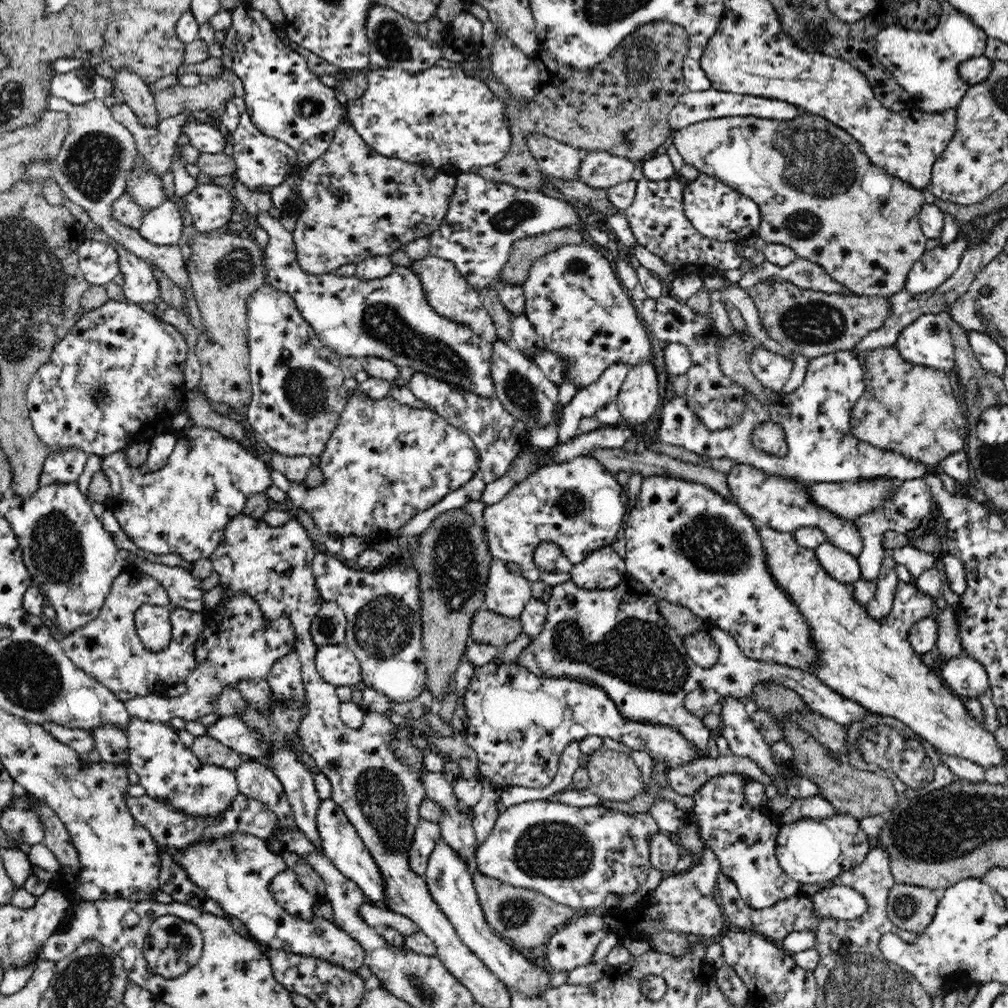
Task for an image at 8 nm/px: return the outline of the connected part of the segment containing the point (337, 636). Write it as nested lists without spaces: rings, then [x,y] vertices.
[[[324,601],[312,620],[310,635],[318,647],[344,644],[347,619],[343,608],[334,601]]]

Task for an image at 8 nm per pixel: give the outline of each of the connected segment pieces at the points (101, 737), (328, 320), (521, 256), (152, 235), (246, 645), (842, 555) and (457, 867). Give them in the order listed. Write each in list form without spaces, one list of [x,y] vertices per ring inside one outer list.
[[[100,726],[100,728],[92,728],[92,737],[94,737],[94,744],[98,750],[102,761],[118,764],[128,765],[128,739],[124,730],[119,726]]]
[[[262,211],[256,216],[256,220],[258,226],[269,236],[268,244],[263,250],[268,284],[292,296],[300,314],[316,331],[324,346],[341,356],[358,359],[368,356],[383,358],[392,361],[398,368],[414,368],[416,372],[425,372],[438,380],[460,387],[465,392],[476,393],[481,397],[495,396],[494,379],[490,377],[493,344],[459,321],[440,316],[440,313],[428,304],[420,276],[411,267],[394,267],[388,276],[380,280],[359,280],[356,275],[347,279],[336,276],[335,271],[315,275],[306,272],[298,263],[292,233],[286,230],[278,218],[268,215],[268,211]]]
[[[556,228],[550,232],[536,236],[526,236],[512,244],[508,262],[499,274],[499,280],[506,285],[522,287],[528,279],[528,272],[536,258],[554,252],[562,244],[582,244],[585,235],[572,228]]]
[[[164,199],[162,204],[148,211],[139,226],[139,233],[152,244],[158,246],[174,246],[182,236],[184,220],[179,206]]]
[[[248,594],[223,598],[219,605],[203,611],[206,618],[203,634],[196,638],[194,655],[198,666],[187,678],[182,689],[161,696],[135,696],[125,702],[128,714],[138,720],[168,723],[172,718],[184,721],[199,720],[214,710],[224,686],[235,686],[242,679],[261,679],[267,676],[273,664],[294,652],[295,629],[290,616],[280,616],[272,623],[264,619],[258,603]]]
[[[824,542],[814,549],[816,559],[820,561],[822,568],[842,584],[853,584],[860,579],[860,564],[856,557],[842,551],[835,545]]]
[[[440,838],[428,858],[428,866],[424,874],[430,895],[434,897],[440,910],[453,924],[460,940],[508,989],[512,988],[514,992],[520,992],[529,998],[540,996],[542,992],[551,987],[548,972],[532,964],[524,951],[509,945],[492,932],[479,903],[473,876],[468,873],[466,865],[466,862]]]

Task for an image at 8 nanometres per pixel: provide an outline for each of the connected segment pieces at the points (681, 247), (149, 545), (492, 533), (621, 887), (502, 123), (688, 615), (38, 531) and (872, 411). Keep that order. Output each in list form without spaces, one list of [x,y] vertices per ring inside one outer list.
[[[642,177],[637,180],[634,200],[622,212],[639,244],[670,264],[673,269],[671,278],[693,275],[704,278],[744,265],[742,243],[712,240],[693,227],[683,209],[683,192],[682,184],[676,179],[648,180]]]
[[[192,426],[178,437],[166,464],[156,472],[141,474],[130,466],[122,450],[103,457],[101,470],[108,476],[112,498],[109,502],[120,529],[142,551],[156,556],[176,554],[191,564],[209,559],[223,539],[230,520],[243,515],[246,502],[257,493],[265,493],[274,483],[266,464],[238,441],[206,427]]]
[[[578,456],[552,466],[540,466],[526,477],[524,482],[514,485],[503,500],[485,508],[481,523],[484,524],[485,537],[492,557],[505,564],[516,564],[526,580],[536,582],[541,580],[551,587],[570,581],[570,573],[546,572],[536,567],[534,550],[542,542],[554,542],[565,553],[572,565],[582,563],[590,552],[596,552],[604,546],[614,544],[620,528],[625,524],[624,518],[628,506],[628,496],[624,494],[623,486],[600,461],[588,456]]]
[[[550,799],[522,802],[504,808],[497,816],[492,832],[490,832],[488,838],[478,846],[477,851],[475,852],[477,870],[490,878],[501,880],[512,886],[541,892],[548,898],[554,900],[554,902],[564,904],[570,908],[578,908],[582,911],[596,911],[602,907],[602,904],[608,895],[616,895],[616,900],[620,901],[624,895],[638,891],[641,884],[646,882],[646,877],[648,876],[648,871],[651,867],[649,842],[651,836],[658,832],[660,832],[660,830],[657,822],[652,818],[652,815],[649,812],[636,814],[636,816],[628,816],[623,812],[614,812],[613,810],[602,806],[574,807]]]
[[[432,66],[418,74],[400,68],[368,68],[367,89],[355,101],[346,104],[347,120],[356,133],[375,152],[392,159],[429,165],[442,173],[476,172],[478,168],[496,164],[510,152],[511,128],[506,122],[505,106],[482,80],[464,76],[460,67]]]
[[[657,599],[658,611],[666,623],[680,636],[694,635],[704,630],[704,618],[696,616],[688,607],[675,605],[667,600]]]
[[[78,484],[40,486],[29,502],[18,502],[14,508],[8,504],[6,514],[10,516],[6,521],[18,539],[33,585],[41,588],[55,610],[58,630],[68,635],[95,620],[113,580],[129,563],[92,512]]]
[[[895,346],[872,348],[864,358],[864,394],[852,407],[851,433],[868,444],[924,463],[927,472],[937,472],[941,462],[955,452],[966,450],[968,420],[960,400],[954,396],[948,373],[932,367],[910,364]]]

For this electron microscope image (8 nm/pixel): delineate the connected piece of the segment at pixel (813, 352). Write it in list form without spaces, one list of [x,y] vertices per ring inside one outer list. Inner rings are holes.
[[[762,280],[760,284],[746,289],[754,302],[763,330],[772,340],[784,344],[794,354],[801,354],[810,359],[827,355],[841,350],[851,350],[856,343],[864,340],[865,336],[877,329],[886,320],[891,311],[889,296],[858,296],[840,295],[840,293],[824,293],[816,290],[803,289],[786,282]]]

